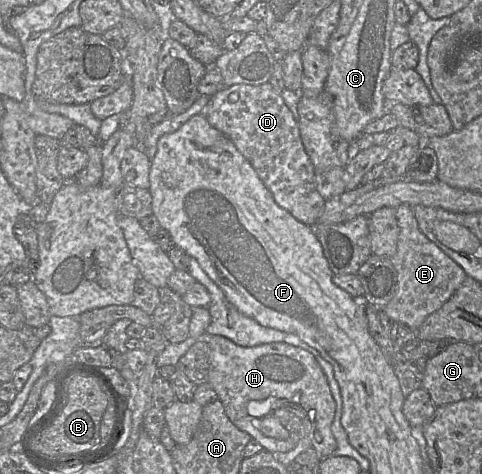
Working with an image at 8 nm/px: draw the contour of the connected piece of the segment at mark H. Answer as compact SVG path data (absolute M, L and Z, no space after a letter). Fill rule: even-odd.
M206 333L203 338L198 340L205 340L209 347L208 384L217 393L227 417L239 430L249 434L263 447L263 450L270 453L284 453L292 450L297 445L293 435L290 435L287 440L277 440L266 437L258 429L261 418L271 415L280 406L284 406L286 407L284 410L295 412L302 420L305 419L305 435L309 436L312 446L322 458L335 455L337 441L332 433L331 426L335 417L336 403L325 373L311 353L286 343L242 347L223 336L206 335Z

